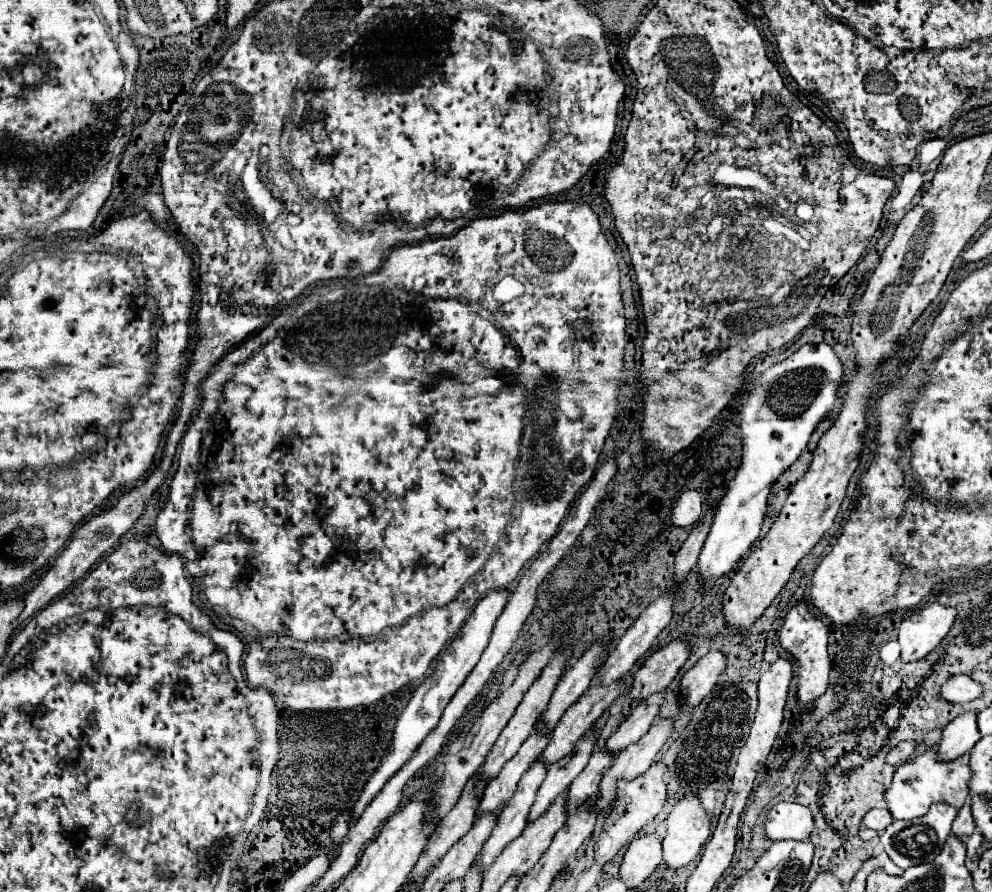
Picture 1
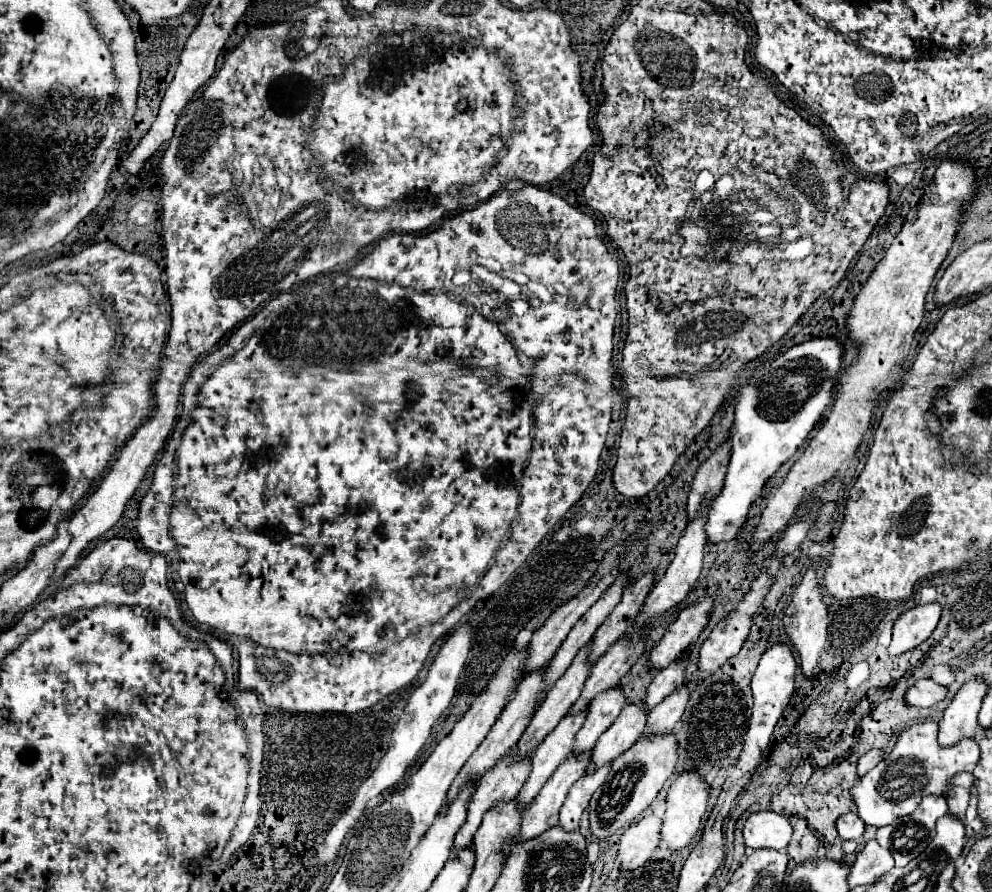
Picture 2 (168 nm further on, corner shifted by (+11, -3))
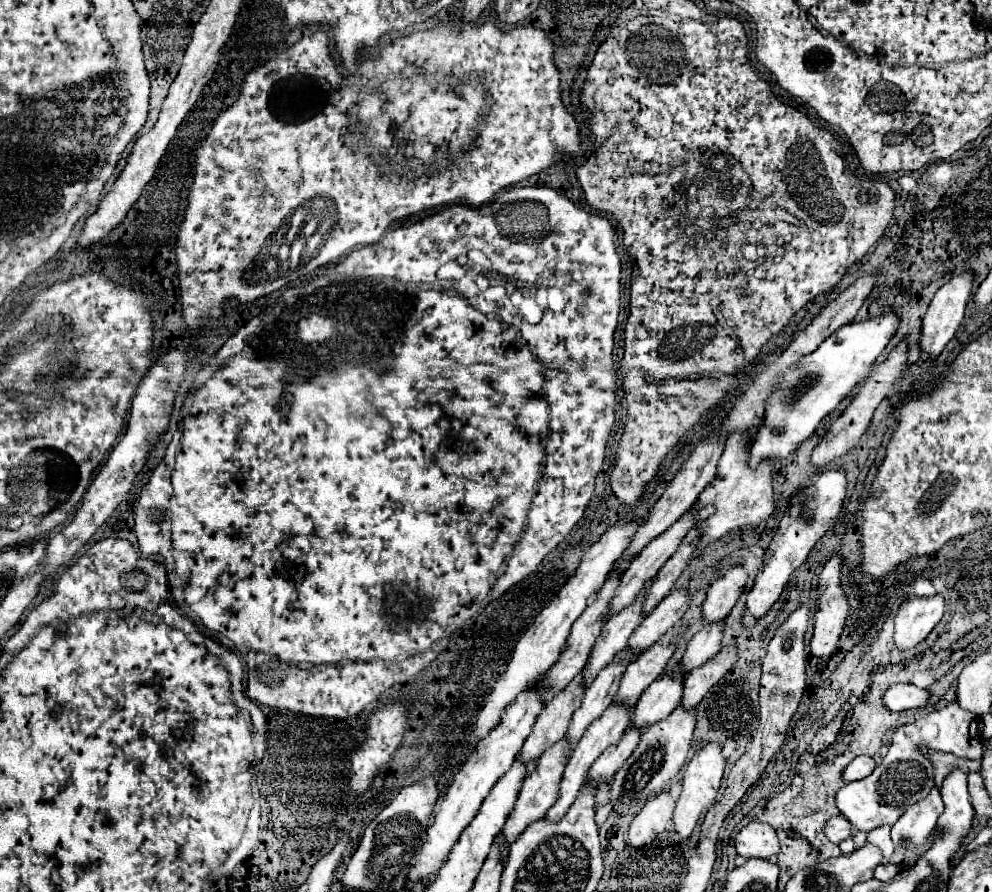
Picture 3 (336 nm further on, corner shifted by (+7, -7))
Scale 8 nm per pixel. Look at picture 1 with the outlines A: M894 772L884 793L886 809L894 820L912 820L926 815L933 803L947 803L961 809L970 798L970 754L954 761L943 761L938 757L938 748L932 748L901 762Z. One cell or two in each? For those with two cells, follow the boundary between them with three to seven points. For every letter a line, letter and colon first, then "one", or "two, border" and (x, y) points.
A: one

